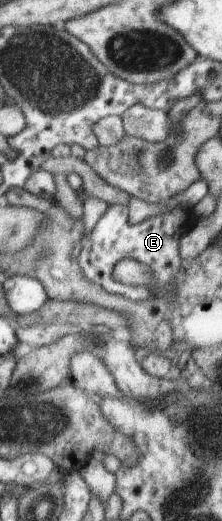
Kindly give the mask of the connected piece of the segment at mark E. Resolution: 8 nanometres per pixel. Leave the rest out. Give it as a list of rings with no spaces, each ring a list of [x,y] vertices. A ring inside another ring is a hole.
[[[109,205],[107,212],[100,218],[91,233],[82,236],[82,249],[78,258],[85,278],[96,286],[102,286],[108,293],[124,296],[134,301],[153,298],[165,285],[172,283],[180,272],[179,243],[181,237],[192,226],[197,216],[193,216],[193,207],[182,207],[145,220],[143,223],[129,226],[127,223],[128,207]],[[131,259],[146,265],[152,272],[151,287],[124,287],[122,282],[113,278],[116,263]],[[153,290],[153,292],[151,292]]]

